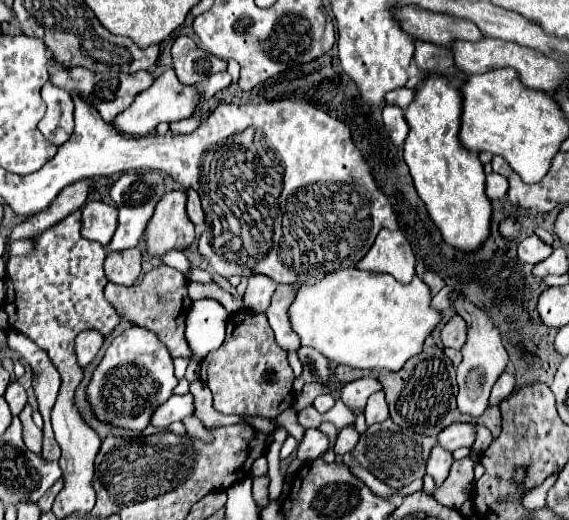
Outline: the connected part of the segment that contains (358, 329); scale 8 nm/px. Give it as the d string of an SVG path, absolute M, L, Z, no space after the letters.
M347 268L315 284L303 284L289 306L289 322L301 346L319 350L333 364L399 370L405 360L421 352L423 340L439 324L441 316L429 306L429 300L429 288L417 276L411 284L401 284L383 272Z

